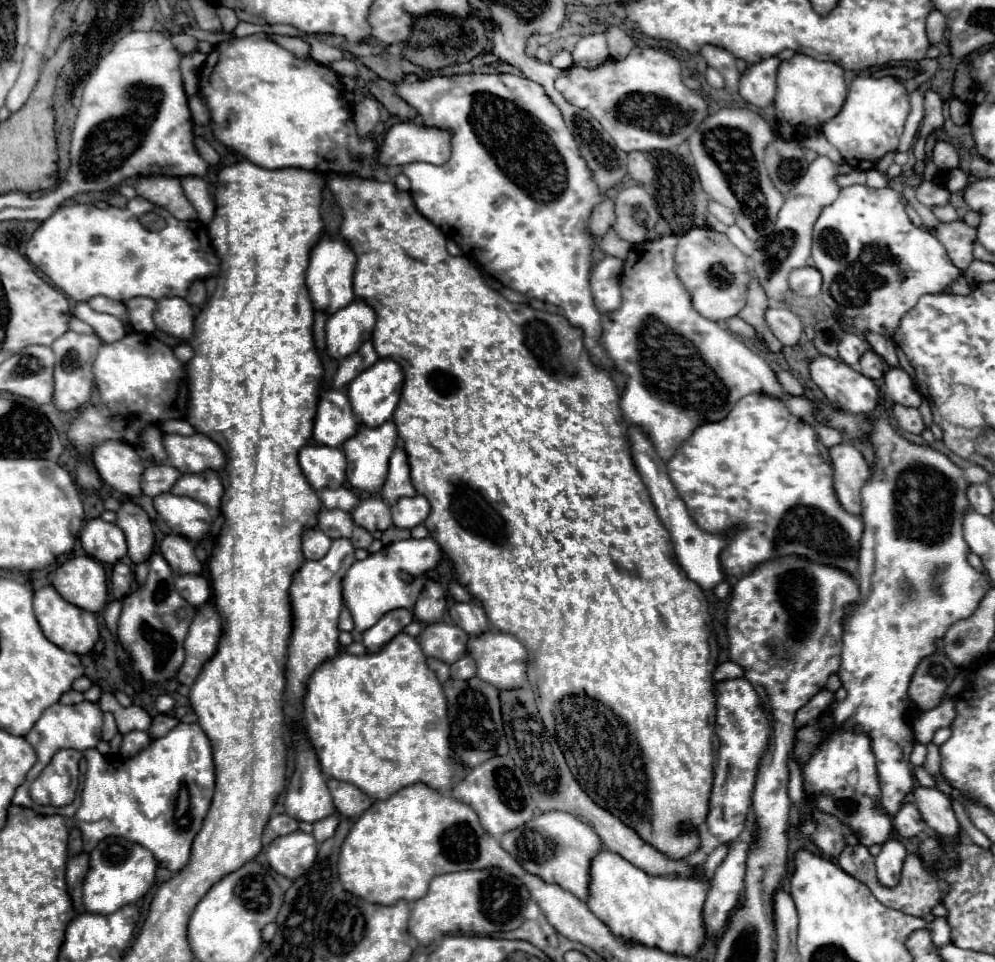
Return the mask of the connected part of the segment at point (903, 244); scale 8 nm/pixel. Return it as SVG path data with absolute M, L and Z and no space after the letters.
M853 185L841 189L837 201L825 207L813 229L813 265L823 275L821 299L823 303L849 327L861 333L877 333L893 337L901 325L903 315L913 309L921 295L945 293L959 277L961 271L951 263L939 239L921 227L915 227L905 213L901 193L891 187L873 189L867 185Z

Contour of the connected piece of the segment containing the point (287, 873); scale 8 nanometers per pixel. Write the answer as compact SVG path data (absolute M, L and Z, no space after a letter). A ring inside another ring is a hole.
M303 831L277 837L267 851L267 861L271 869L289 879L297 879L307 869L311 869L315 857L317 857L317 841L313 835Z

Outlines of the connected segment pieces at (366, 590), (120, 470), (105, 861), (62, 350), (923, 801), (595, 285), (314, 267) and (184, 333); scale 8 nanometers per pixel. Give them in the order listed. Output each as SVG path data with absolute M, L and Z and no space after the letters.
M425 537L385 545L381 551L371 553L367 559L355 561L343 579L343 599L351 611L355 629L359 633L371 629L371 625L375 625L375 621L379 621L379 617L391 609L413 609L427 581L427 573L439 565L441 557L443 553L439 543L433 537Z
M105 441L93 451L93 463L101 479L115 491L127 497L141 497L141 477L145 471L143 459L131 445Z
M119 837L103 839L89 855L89 873L83 885L83 905L89 913L111 915L125 905L139 901L155 883L157 861L151 851Z
M75 331L63 333L51 349L55 353L55 371L53 371L53 405L57 411L75 411L81 405L89 403L91 391L93 391L93 361L97 357L97 349L101 345L101 339L97 335L79 335Z
M917 787L915 789L915 805L919 807L925 823L939 835L939 837L959 837L961 825L953 813L951 799L941 793L939 789L929 787Z
M605 257L591 275L591 293L599 313L611 313L621 305L621 291L617 275L621 275L623 261L617 257Z
M327 237L321 239L311 251L311 261L307 269L307 289L313 301L313 309L331 315L347 307L351 301L355 301L353 271L355 271L355 255L349 249L349 245L337 239L327 239Z
M167 297L167 299L159 301L157 305L159 305L159 309L155 309L155 317L153 317L157 331L161 331L177 341L191 341L195 335L195 317L193 317L191 305L181 297Z

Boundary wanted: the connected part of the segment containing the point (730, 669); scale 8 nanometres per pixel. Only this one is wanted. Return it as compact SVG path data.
M733 661L721 663L713 673L715 681L727 681L727 679L739 679L739 677L743 677L743 669L739 665L735 665Z

